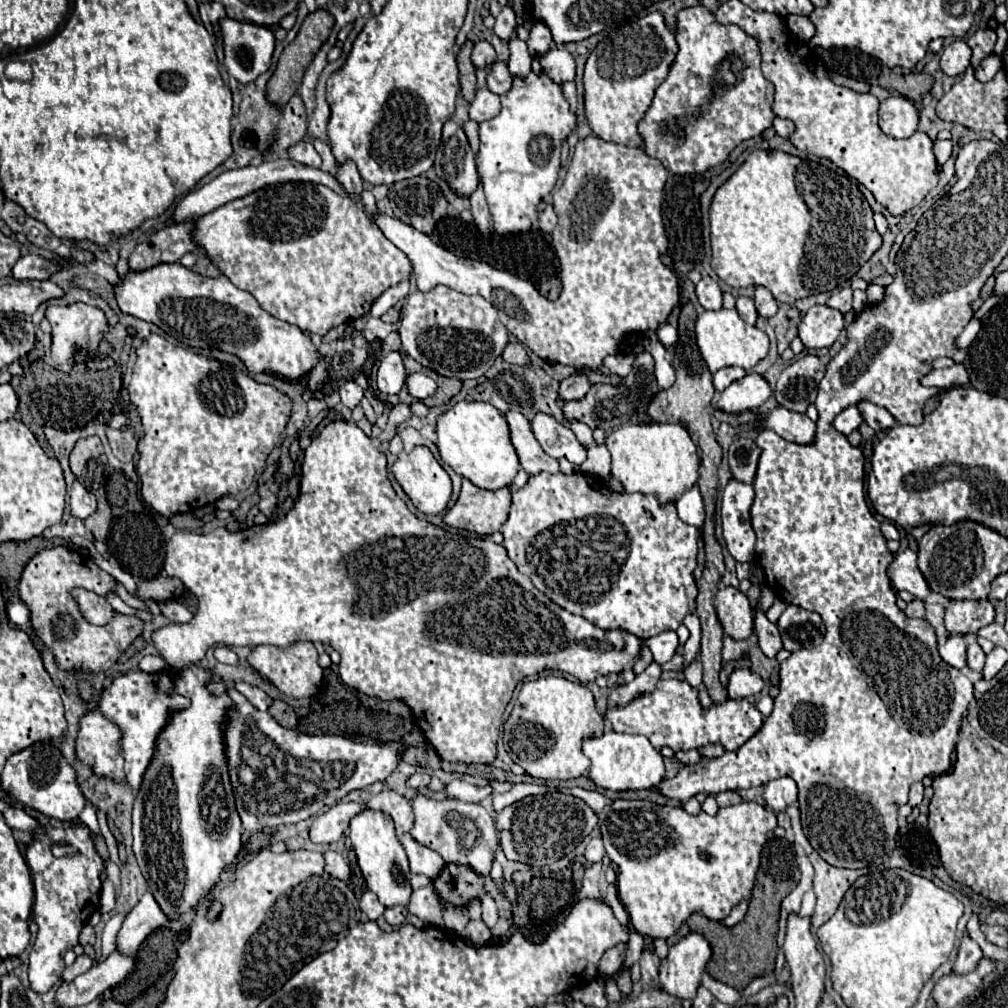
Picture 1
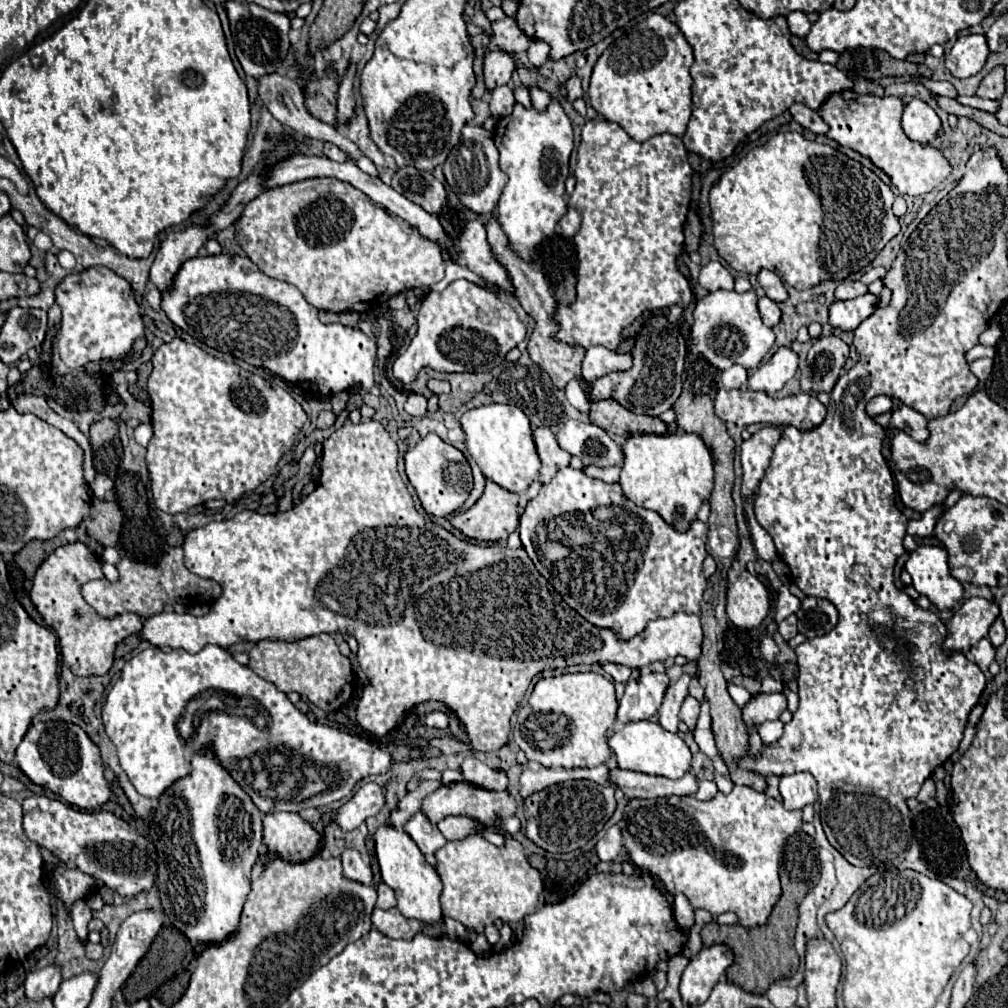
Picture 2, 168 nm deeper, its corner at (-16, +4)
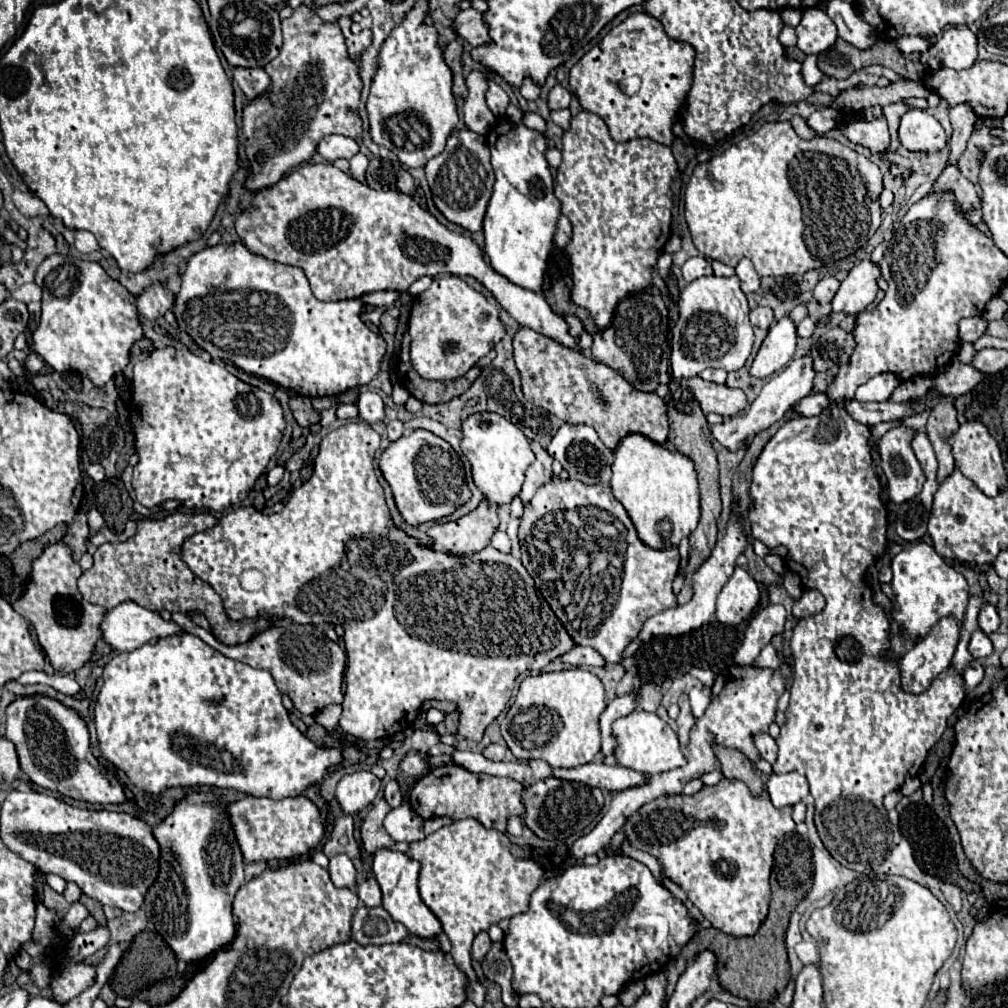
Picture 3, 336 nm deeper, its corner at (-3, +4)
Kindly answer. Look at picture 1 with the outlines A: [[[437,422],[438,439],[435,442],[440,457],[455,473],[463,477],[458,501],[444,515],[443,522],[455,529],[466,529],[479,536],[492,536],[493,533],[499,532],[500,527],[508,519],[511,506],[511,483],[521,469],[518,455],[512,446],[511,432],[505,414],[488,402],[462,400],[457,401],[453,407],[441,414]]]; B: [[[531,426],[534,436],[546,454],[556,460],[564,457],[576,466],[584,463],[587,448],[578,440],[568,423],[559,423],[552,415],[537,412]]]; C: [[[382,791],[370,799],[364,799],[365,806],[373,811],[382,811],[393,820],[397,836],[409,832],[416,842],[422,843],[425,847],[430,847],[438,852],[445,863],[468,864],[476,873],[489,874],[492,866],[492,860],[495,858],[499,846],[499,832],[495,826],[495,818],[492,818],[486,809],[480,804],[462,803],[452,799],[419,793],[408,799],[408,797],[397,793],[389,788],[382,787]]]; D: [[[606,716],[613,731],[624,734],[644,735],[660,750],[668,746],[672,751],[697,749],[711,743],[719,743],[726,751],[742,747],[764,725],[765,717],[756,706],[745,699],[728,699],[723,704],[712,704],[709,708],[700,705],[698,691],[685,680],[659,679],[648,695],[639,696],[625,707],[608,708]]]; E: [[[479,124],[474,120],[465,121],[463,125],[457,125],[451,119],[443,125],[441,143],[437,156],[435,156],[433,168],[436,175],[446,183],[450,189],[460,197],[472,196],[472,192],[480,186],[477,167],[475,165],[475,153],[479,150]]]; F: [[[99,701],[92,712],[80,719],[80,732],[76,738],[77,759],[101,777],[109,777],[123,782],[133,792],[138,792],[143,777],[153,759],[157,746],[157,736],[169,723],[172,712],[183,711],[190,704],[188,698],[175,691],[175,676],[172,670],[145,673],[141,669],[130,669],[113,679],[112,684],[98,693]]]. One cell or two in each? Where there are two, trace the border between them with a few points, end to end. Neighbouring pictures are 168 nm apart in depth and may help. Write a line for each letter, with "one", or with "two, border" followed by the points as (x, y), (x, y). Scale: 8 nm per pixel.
A: two, border (463, 478), (467, 478), (481, 488), (492, 490), (502, 486), (509, 488)
B: one
C: two, border (411, 799), (410, 804), (414, 822), (412, 828), (408, 831)
D: one
E: two, border (462, 126), (462, 130), (474, 154)
F: two, border (96, 707), (119, 730), (118, 747), (122, 758), (124, 782)

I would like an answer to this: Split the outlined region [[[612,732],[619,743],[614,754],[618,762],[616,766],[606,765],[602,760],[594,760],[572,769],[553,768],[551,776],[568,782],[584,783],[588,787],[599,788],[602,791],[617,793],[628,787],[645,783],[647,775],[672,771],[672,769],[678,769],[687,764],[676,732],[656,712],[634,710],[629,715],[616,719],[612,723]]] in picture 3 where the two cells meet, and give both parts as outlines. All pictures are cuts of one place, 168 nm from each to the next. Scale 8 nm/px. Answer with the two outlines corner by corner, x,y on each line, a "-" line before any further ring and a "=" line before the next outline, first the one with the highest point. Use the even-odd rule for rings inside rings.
634,710
616,719
612,723
612,732
619,743
614,754
618,765
642,773
643,776
672,771
687,764
676,732
656,712
=
602,760
590,761
580,767
553,768
551,776
568,782
584,783
588,787
599,788
602,791
617,793
628,787
645,783
646,776
642,773
622,767
621,765
606,765

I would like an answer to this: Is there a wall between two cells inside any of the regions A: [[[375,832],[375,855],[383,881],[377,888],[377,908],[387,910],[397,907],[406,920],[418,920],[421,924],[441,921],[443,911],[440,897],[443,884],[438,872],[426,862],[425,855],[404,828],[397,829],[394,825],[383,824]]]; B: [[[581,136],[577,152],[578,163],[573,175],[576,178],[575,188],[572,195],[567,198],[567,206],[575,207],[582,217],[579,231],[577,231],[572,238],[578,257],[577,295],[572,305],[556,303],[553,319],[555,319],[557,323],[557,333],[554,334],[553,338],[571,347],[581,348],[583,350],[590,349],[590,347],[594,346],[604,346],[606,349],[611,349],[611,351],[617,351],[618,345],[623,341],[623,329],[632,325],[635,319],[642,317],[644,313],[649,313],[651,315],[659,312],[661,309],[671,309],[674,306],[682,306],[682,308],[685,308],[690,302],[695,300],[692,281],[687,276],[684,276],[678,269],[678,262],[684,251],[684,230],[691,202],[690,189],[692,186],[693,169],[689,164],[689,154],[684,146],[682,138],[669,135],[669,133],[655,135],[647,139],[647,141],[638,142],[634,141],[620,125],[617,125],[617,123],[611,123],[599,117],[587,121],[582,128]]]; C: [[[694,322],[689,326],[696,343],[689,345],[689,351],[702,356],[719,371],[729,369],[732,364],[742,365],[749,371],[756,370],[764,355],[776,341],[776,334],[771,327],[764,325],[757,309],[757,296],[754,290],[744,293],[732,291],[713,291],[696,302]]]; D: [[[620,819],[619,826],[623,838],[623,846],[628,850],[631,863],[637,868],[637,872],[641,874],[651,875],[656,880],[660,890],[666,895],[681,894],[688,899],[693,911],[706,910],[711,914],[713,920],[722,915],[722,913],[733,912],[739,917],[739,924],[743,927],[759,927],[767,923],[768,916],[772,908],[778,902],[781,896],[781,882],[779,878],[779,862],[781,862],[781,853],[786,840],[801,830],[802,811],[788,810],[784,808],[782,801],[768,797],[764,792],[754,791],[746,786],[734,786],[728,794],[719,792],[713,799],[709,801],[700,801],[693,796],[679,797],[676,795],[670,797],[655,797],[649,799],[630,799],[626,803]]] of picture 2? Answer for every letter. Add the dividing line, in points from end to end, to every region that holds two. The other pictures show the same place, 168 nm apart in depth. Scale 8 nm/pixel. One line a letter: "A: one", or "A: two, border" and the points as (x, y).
A: two, border (383, 883), (393, 891), (396, 906)
B: one
C: one
D: one

